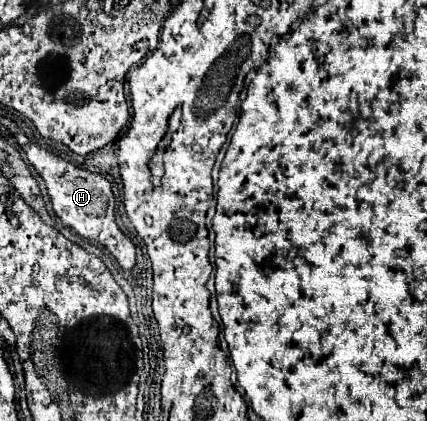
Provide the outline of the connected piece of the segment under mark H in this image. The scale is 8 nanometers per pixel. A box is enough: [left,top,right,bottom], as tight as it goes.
[21,141,135,269]

